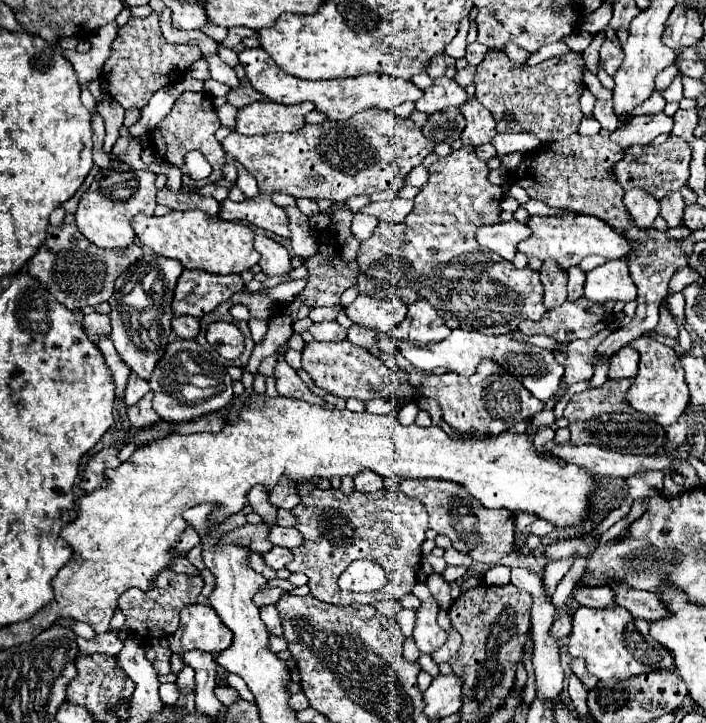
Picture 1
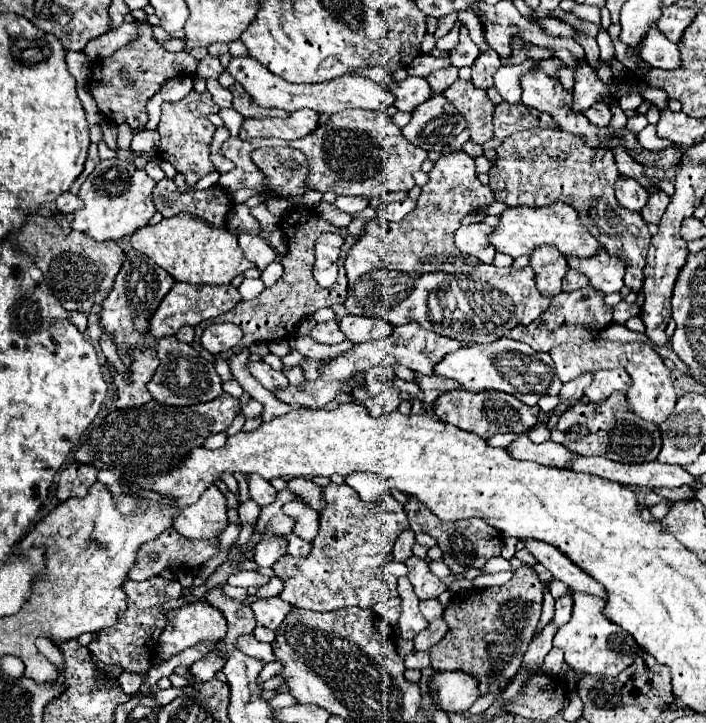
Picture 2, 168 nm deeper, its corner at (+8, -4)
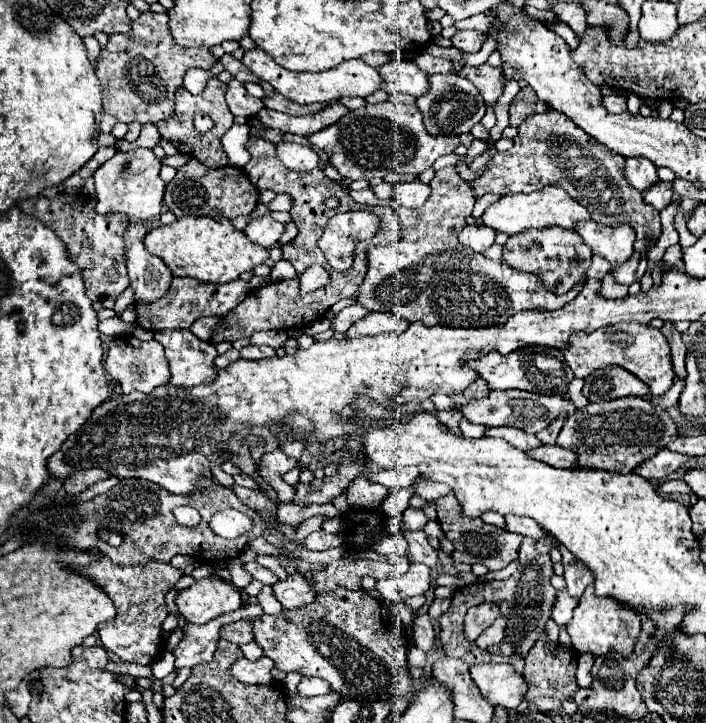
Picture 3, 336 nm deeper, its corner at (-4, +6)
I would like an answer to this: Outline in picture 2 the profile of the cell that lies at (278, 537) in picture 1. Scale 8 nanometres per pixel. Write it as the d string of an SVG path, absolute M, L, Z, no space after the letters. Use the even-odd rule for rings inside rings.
M290 533L286 539L288 539L288 555L292 555L292 557L304 557L312 549L312 545L308 541L300 539L296 533Z

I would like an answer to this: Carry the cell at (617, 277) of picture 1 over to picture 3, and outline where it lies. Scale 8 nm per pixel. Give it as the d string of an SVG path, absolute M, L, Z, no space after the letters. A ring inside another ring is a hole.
M588 219L588 221L576 221L574 231L580 233L580 237L584 237L584 243L592 247L596 255L602 255L612 265L622 265L634 253L632 249L634 233L632 227L624 223L616 227L608 227Z

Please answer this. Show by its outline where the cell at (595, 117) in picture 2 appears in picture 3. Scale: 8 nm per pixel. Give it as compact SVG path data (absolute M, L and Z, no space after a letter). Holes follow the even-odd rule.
M612 93L604 97L604 107L608 113L624 113L626 111L626 97L622 93Z

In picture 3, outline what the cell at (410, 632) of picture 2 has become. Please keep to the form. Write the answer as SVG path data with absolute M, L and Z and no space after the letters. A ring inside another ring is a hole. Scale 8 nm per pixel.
M412 563L400 577L388 577L376 581L376 591L390 601L406 601L416 595L424 595L430 589L430 569L420 563Z

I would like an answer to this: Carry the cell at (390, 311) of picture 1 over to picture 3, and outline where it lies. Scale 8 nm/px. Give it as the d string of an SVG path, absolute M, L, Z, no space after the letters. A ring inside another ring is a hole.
M370 313L364 317L364 321L352 325L352 329L346 331L348 337L358 335L378 335L378 333L400 333L408 329L408 321L402 317L396 317L394 313Z

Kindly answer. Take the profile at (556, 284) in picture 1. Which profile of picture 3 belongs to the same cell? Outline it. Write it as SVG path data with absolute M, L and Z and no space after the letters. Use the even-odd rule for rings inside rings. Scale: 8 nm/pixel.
M558 225L544 229L526 229L518 235L508 237L504 243L504 263L512 269L534 273L542 279L544 287L556 295L568 293L586 275L592 263L592 255L592 249L576 231L568 231Z

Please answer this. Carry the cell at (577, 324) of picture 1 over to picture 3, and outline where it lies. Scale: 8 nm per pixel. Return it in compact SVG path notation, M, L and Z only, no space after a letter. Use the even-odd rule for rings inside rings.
M608 273L604 279L602 279L602 297L608 297L608 299L620 299L620 297L626 297L628 295L628 287L622 287L612 273Z

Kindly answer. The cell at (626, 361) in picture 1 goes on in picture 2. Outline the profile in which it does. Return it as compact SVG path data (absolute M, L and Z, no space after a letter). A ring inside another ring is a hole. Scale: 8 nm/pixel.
M624 367L602 369L594 373L594 381L590 387L584 389L584 395L590 401L600 401L606 399L612 391L626 391L628 385L630 385L630 375L626 373Z

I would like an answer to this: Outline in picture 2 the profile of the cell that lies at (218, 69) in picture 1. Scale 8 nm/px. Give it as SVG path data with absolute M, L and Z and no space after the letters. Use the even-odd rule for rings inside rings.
M206 79L206 87L208 87L208 91L210 91L210 95L212 95L212 99L214 99L214 103L218 107L232 107L232 93L230 93L230 89L222 87L218 83L218 79Z

